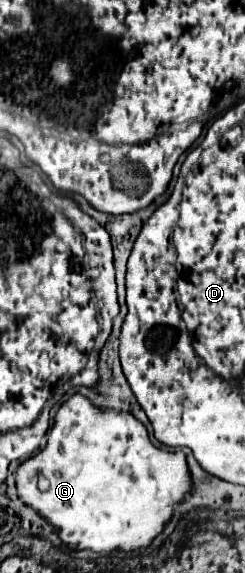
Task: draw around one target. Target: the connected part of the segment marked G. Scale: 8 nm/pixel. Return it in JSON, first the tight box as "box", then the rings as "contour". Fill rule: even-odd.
{"box":[16,393,194,553],"contour":[[[80,393],[70,395],[70,399],[56,411],[46,447],[20,463],[16,469],[18,497],[44,521],[48,521],[56,529],[60,541],[72,551],[90,549],[94,553],[128,553],[148,547],[164,531],[166,523],[174,515],[174,509],[186,499],[186,495],[192,493],[192,489],[194,483],[184,451],[154,447],[148,439],[146,427],[132,413],[96,407]]]}

